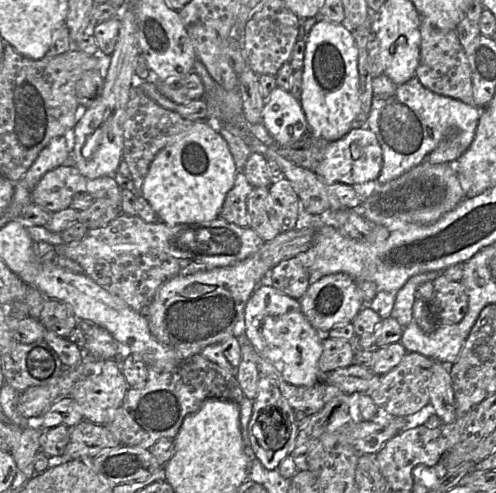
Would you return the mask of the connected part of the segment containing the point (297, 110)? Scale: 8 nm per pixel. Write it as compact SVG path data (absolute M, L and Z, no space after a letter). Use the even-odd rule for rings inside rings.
M277 86L265 100L262 118L263 125L279 145L292 144L309 131L299 100Z

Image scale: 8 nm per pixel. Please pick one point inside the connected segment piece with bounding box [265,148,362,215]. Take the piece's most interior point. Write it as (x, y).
(316, 197)

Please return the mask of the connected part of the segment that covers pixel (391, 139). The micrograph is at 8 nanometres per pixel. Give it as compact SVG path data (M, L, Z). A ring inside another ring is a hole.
M382 74L373 78L372 89L372 105L365 125L375 134L382 149L382 168L377 178L380 184L392 181L422 163L450 128L458 131L460 153L464 153L471 145L480 117L479 107L434 93L425 88L415 76L403 84L396 84Z

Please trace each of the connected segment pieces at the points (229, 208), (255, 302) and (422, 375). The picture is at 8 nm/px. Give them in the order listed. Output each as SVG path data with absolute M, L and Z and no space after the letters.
M237 172L235 182L227 193L220 218L239 227L249 227L247 201L254 187L243 172Z
M260 284L245 306L244 323L245 334L256 352L274 365L287 383L312 387L321 380L318 361L323 350L322 334L309 323L298 300Z
M407 352L400 363L379 376L370 392L376 406L392 416L411 417L430 403L430 381L434 360L417 352Z

